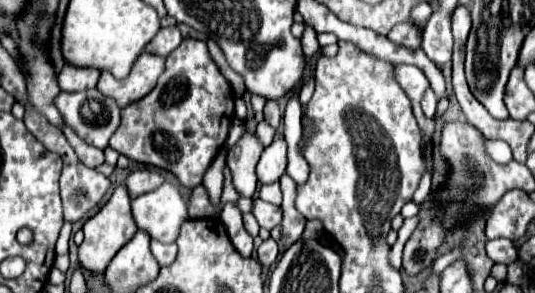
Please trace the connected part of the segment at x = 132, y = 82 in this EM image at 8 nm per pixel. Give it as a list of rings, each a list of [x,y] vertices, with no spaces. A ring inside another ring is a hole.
[[[142,52],[140,60],[136,60],[136,64],[132,66],[132,72],[126,78],[116,80],[110,72],[102,72],[98,88],[106,96],[112,96],[114,100],[118,100],[122,108],[126,108],[128,104],[144,98],[156,86],[158,78],[164,74],[164,68],[166,68],[164,56]]]

